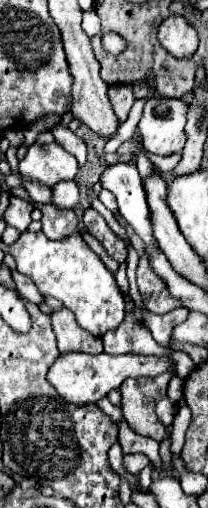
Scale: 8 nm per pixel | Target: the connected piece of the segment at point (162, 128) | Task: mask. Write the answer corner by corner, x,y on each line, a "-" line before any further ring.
155,96
145,104
141,122
139,122
139,130
143,134
143,146
147,152
151,154
159,154
159,156
169,156
175,152
181,152
185,146
185,112
187,112
187,104
183,100
175,100
175,98
161,98

